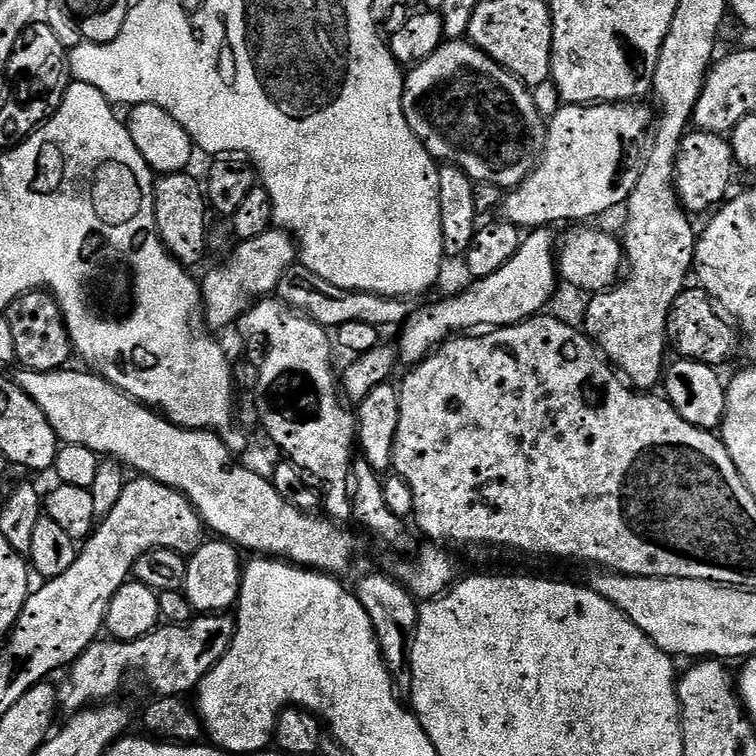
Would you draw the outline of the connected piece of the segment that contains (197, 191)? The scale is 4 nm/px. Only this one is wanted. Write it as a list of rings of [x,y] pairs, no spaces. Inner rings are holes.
[[[191,171],[175,172],[160,176],[154,183],[154,214],[158,234],[166,250],[178,263],[193,266],[204,256],[208,248],[208,216],[210,209],[203,183],[191,176]]]

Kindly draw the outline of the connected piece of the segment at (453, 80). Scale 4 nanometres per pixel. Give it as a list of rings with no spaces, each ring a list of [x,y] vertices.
[[[464,38],[448,40],[441,44],[438,50],[434,50],[434,54],[430,54],[430,58],[426,58],[421,64],[411,65],[410,71],[404,77],[404,113],[406,114],[406,122],[410,122],[410,130],[414,130],[414,134],[422,142],[422,146],[426,146],[428,153],[437,162],[458,166],[474,182],[490,182],[505,190],[514,189],[536,169],[540,157],[544,155],[546,118],[538,110],[535,95],[517,76],[510,74],[502,66],[498,66],[498,62],[494,62],[487,54],[475,48]]]

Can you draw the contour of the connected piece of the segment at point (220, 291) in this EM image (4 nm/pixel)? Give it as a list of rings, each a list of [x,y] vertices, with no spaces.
[[[269,230],[266,234],[258,234],[258,238],[239,241],[235,246],[237,248],[225,264],[210,269],[204,280],[202,276],[202,320],[209,329],[228,328],[231,324],[233,327],[253,302],[275,293],[282,274],[286,274],[298,260],[298,245],[283,230]]]

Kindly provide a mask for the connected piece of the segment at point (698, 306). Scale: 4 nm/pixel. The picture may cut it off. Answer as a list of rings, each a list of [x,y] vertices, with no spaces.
[[[688,286],[672,304],[668,319],[668,343],[671,351],[677,352],[677,357],[721,366],[735,354],[736,347],[741,347],[742,340],[737,325],[722,314],[712,297],[699,286]]]

